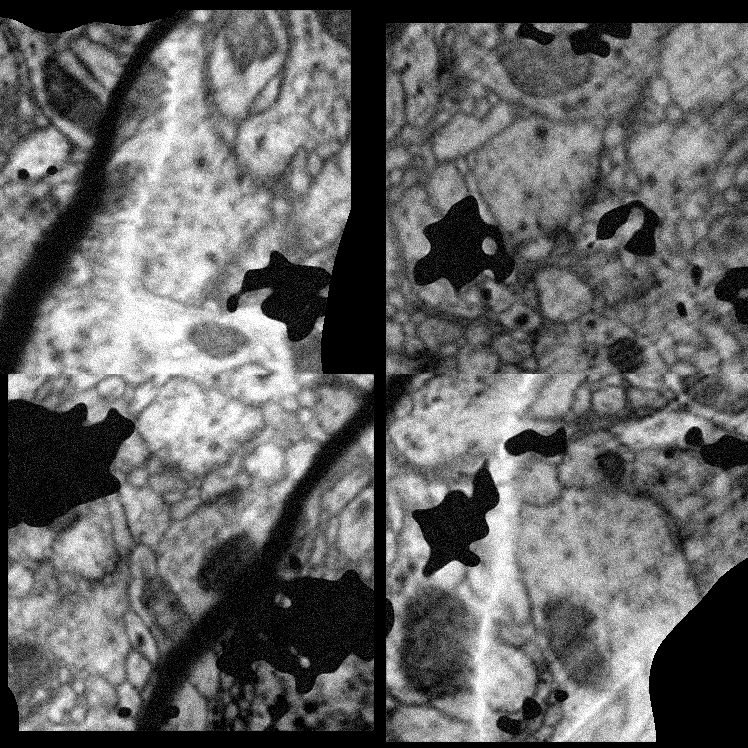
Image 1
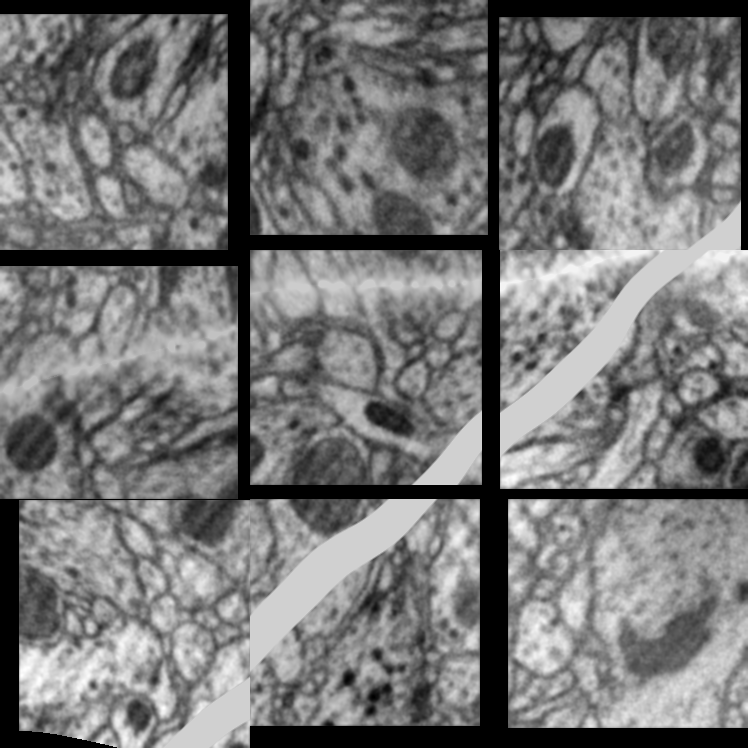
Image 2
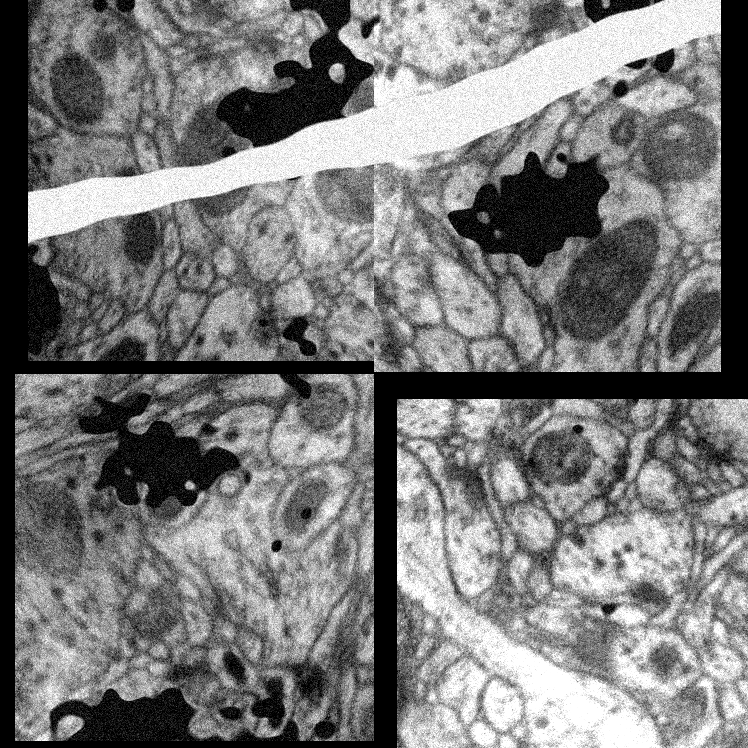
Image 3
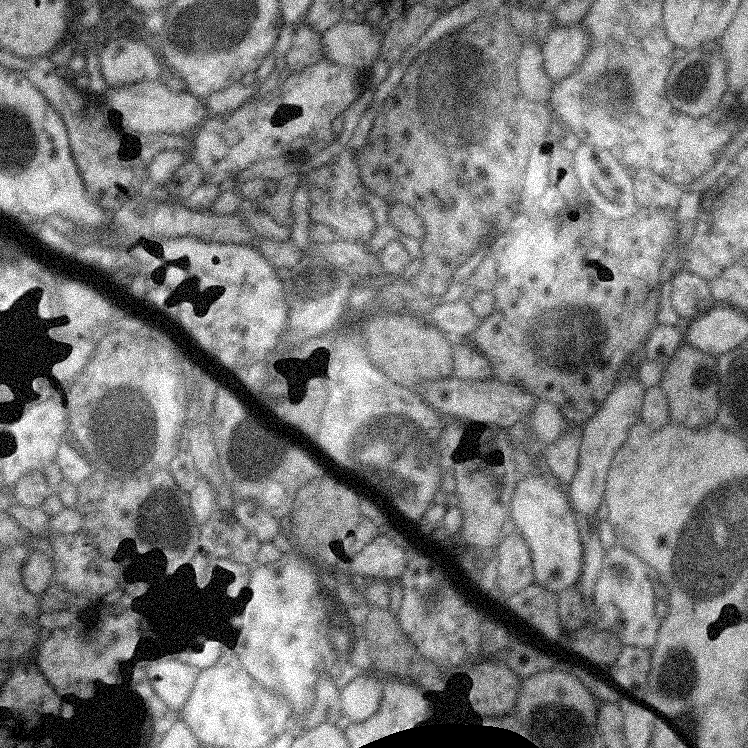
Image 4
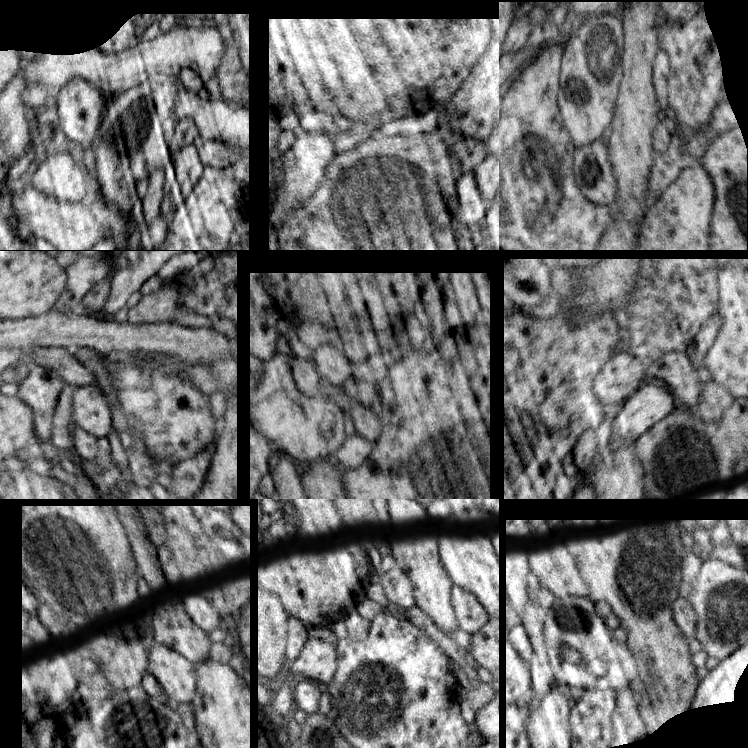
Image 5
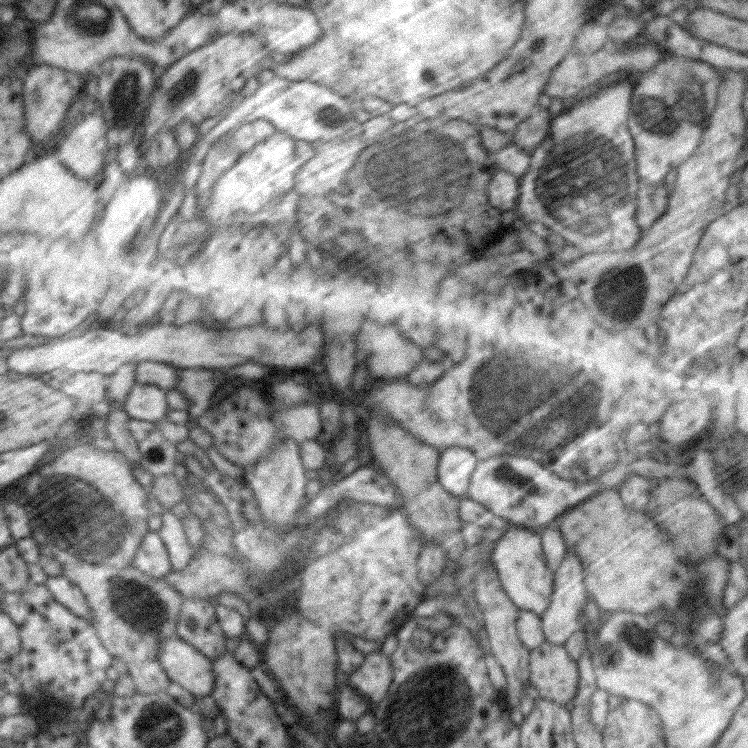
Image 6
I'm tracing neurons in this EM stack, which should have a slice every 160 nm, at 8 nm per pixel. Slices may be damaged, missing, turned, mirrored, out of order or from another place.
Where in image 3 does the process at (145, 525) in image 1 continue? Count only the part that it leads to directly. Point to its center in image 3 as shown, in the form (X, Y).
(145, 15)

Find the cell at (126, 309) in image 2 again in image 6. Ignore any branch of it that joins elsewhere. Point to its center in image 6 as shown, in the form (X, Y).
(147, 404)

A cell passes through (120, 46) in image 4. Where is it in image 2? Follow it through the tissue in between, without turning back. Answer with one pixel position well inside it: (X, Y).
(95, 137)

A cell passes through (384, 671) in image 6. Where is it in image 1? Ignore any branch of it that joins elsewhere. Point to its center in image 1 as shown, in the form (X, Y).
(203, 670)

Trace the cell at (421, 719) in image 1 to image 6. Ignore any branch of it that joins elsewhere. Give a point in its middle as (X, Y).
(552, 670)

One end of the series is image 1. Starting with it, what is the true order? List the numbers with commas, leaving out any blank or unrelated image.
1, 2, 3, 4, 5, 6

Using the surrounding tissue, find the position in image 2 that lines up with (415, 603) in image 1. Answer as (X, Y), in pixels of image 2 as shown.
(450, 559)

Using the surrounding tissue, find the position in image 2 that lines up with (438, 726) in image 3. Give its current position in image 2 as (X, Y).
(44, 343)

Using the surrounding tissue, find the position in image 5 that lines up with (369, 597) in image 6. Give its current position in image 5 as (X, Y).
(315, 576)

